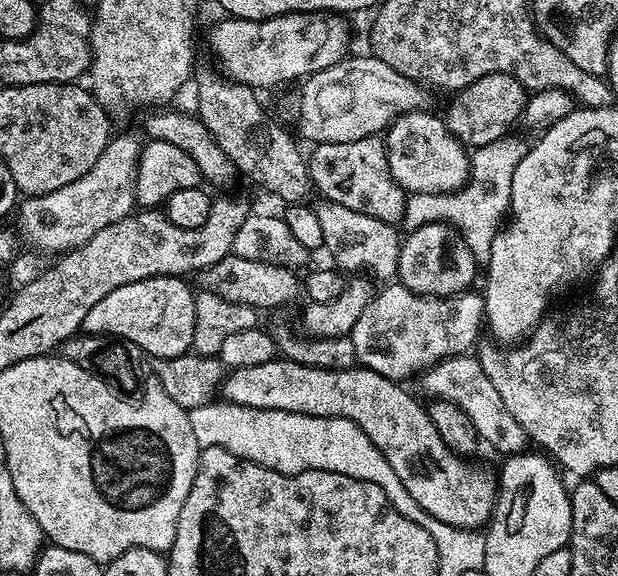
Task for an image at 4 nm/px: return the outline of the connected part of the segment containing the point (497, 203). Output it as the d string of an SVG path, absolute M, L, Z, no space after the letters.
M514 138L497 139L492 141L492 145L473 148L470 155L470 180L461 190L441 195L411 194L406 200L401 226L411 232L417 227L445 223L462 234L462 240L466 242L468 249L472 249L479 264L489 263L492 241L497 237L510 209L512 173L516 173L516 165L520 165L528 150L527 144Z

